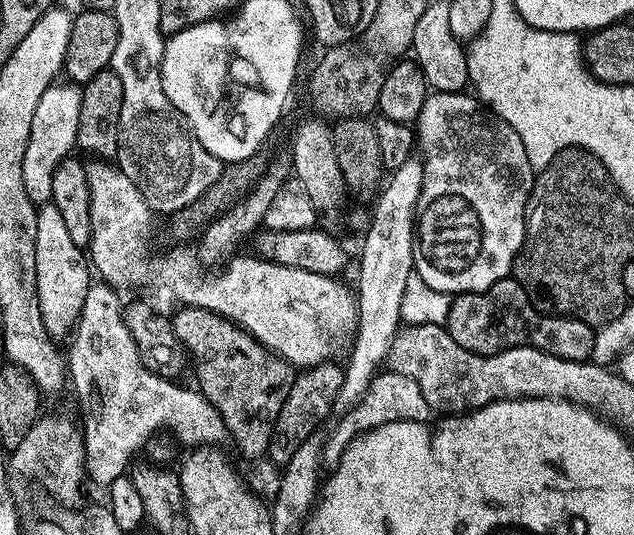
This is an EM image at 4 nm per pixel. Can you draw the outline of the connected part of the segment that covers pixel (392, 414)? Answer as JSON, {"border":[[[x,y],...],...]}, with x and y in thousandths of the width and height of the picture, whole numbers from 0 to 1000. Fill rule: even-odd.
{"border":[[[612,690],[603,692],[588,708],[574,744],[562,759],[555,761],[552,768],[543,770],[536,778],[538,787],[533,791],[532,802],[524,811],[517,811],[517,864],[521,858],[521,867],[530,869],[536,865],[538,852],[544,849],[552,830],[569,815],[580,811],[582,806],[590,806],[604,794],[626,787],[661,787],[669,791],[678,781],[678,776],[674,742],[667,742],[661,720],[655,720],[655,712],[648,712],[648,705]]]}

